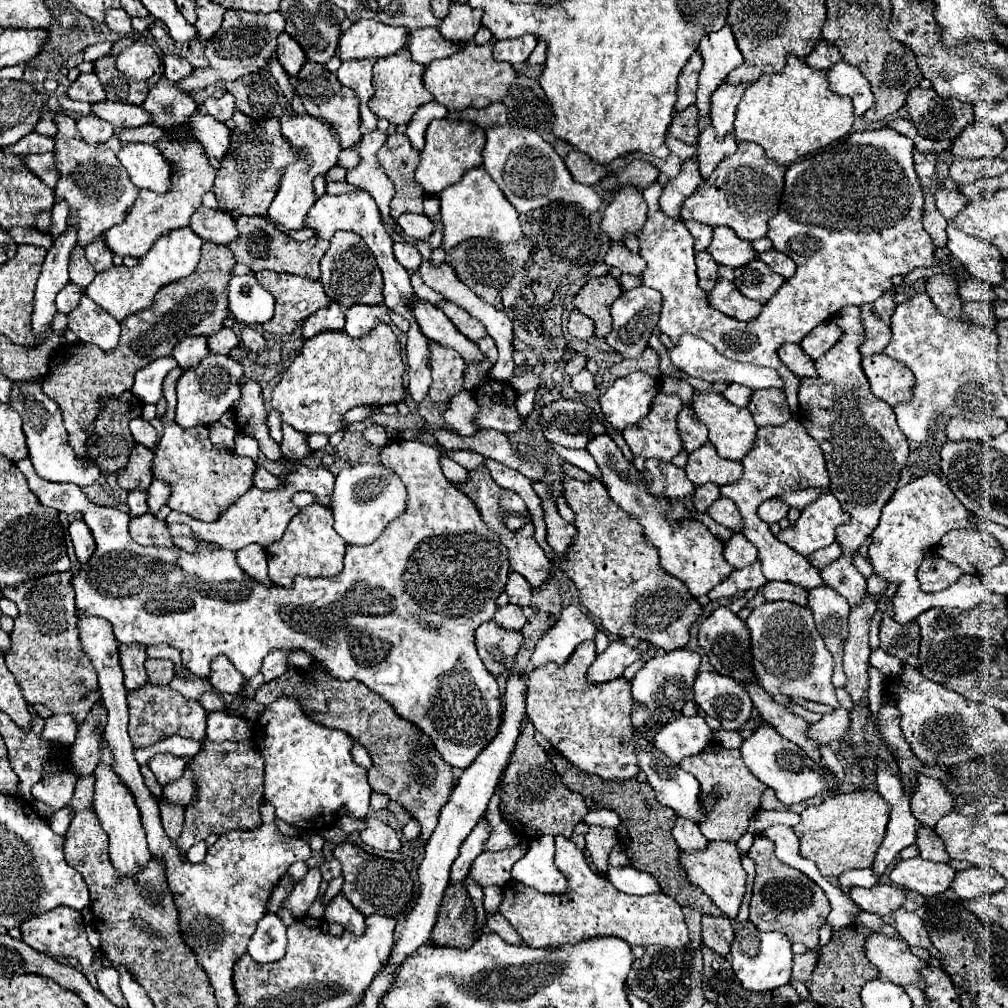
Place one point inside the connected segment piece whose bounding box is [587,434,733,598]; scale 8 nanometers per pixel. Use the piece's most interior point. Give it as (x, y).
(690, 552)

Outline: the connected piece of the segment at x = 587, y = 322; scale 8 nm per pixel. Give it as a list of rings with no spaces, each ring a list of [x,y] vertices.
[[[579,310],[571,312],[567,328],[579,340],[591,340],[591,338],[595,338],[595,324],[593,324],[593,320],[587,318],[587,316],[583,316]]]

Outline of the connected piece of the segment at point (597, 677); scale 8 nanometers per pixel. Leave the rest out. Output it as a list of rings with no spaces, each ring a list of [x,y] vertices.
[[[611,642],[609,648],[605,652],[601,652],[597,656],[597,660],[591,664],[591,668],[587,672],[587,680],[591,684],[615,680],[615,678],[623,676],[625,668],[637,660],[641,660],[641,650],[625,646],[623,642]]]

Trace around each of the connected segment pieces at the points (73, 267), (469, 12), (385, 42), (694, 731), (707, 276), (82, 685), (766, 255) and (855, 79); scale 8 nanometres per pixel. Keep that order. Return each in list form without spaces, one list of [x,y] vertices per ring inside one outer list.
[[[75,246],[71,252],[71,262],[69,262],[69,276],[71,282],[75,286],[79,286],[81,290],[87,288],[87,284],[91,284],[91,280],[95,278],[95,270],[91,268],[91,264],[85,258],[85,250],[81,246]]]
[[[451,4],[451,12],[441,20],[439,32],[453,42],[469,42],[481,26],[481,16],[477,8],[465,4]]]
[[[357,20],[339,38],[339,58],[369,58],[377,60],[395,54],[407,44],[409,28],[395,28],[375,20]]]
[[[679,716],[671,724],[665,724],[653,740],[659,752],[673,762],[681,762],[687,756],[699,754],[713,740],[713,730],[707,726],[703,716]]]
[[[703,250],[697,254],[697,276],[703,278],[703,280],[717,280],[719,274],[717,274],[719,266],[715,264],[715,258]]]
[[[71,570],[47,574],[17,588],[3,588],[3,596],[19,606],[15,630],[11,632],[11,652],[7,652],[7,668],[21,684],[29,704],[41,702],[53,714],[73,714],[77,724],[81,724],[81,718],[101,700],[101,690],[97,686],[97,672],[79,644],[71,574]]]
[[[767,250],[767,252],[763,252],[763,254],[759,254],[759,258],[765,262],[765,264],[769,264],[771,268],[773,268],[773,272],[777,272],[777,274],[781,274],[783,278],[791,278],[793,274],[795,274],[795,262],[787,256],[787,254],[783,254],[783,252],[779,252],[779,250]]]
[[[841,60],[835,64],[835,68],[829,70],[829,84],[831,90],[843,96],[851,96],[855,116],[863,116],[875,102],[873,102],[873,92],[871,86],[867,84],[867,78],[859,72],[859,68],[847,64]]]

